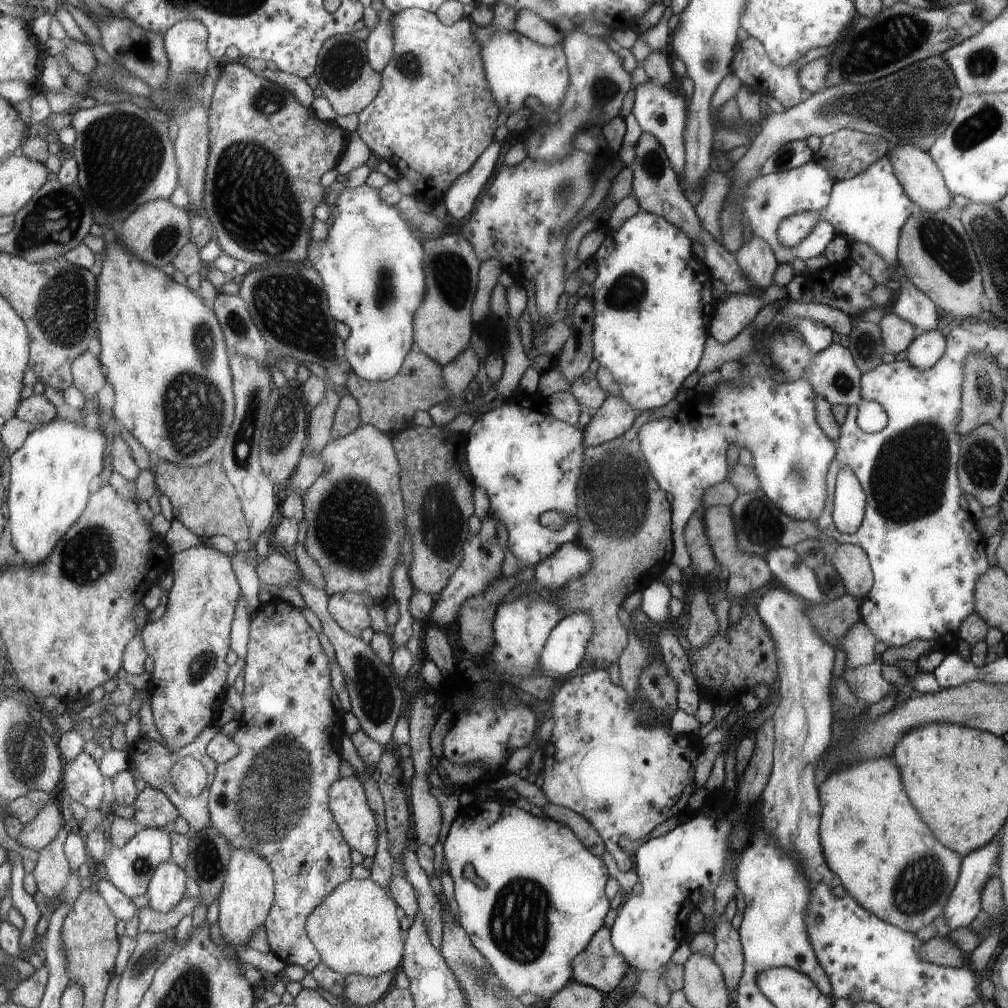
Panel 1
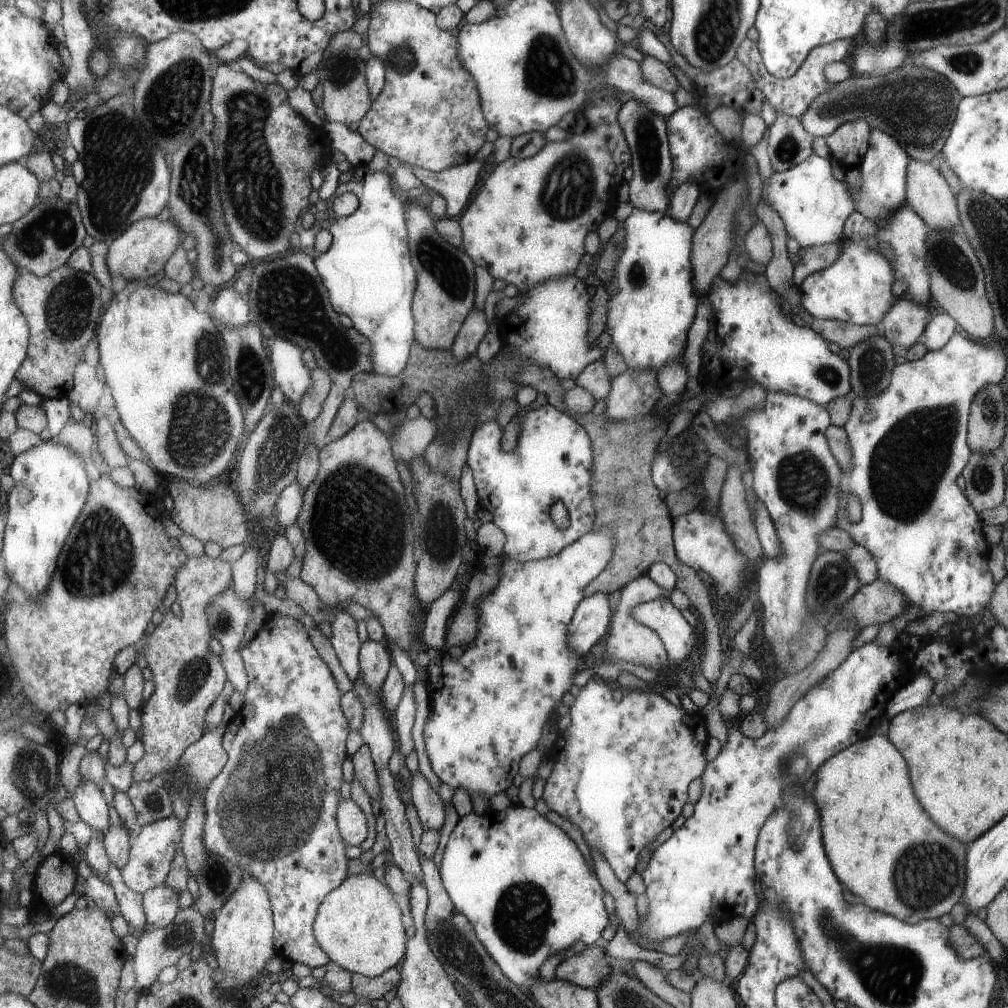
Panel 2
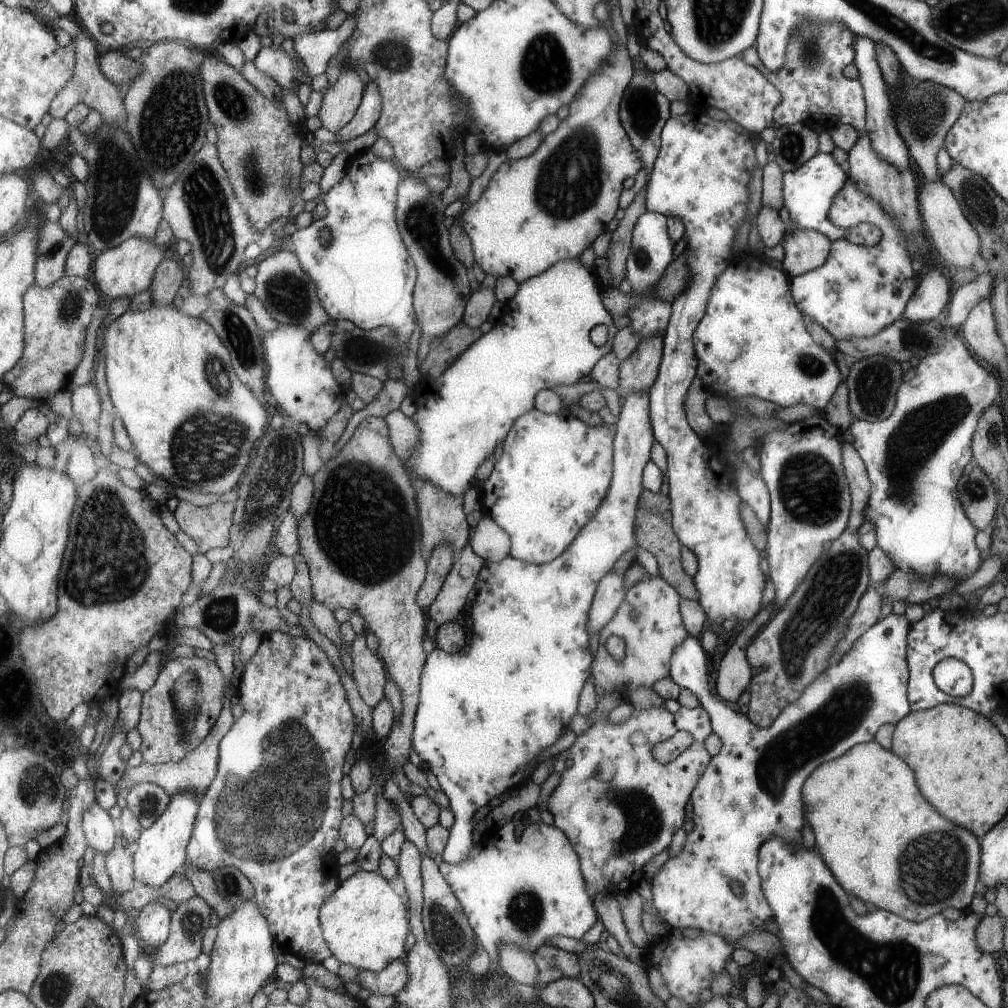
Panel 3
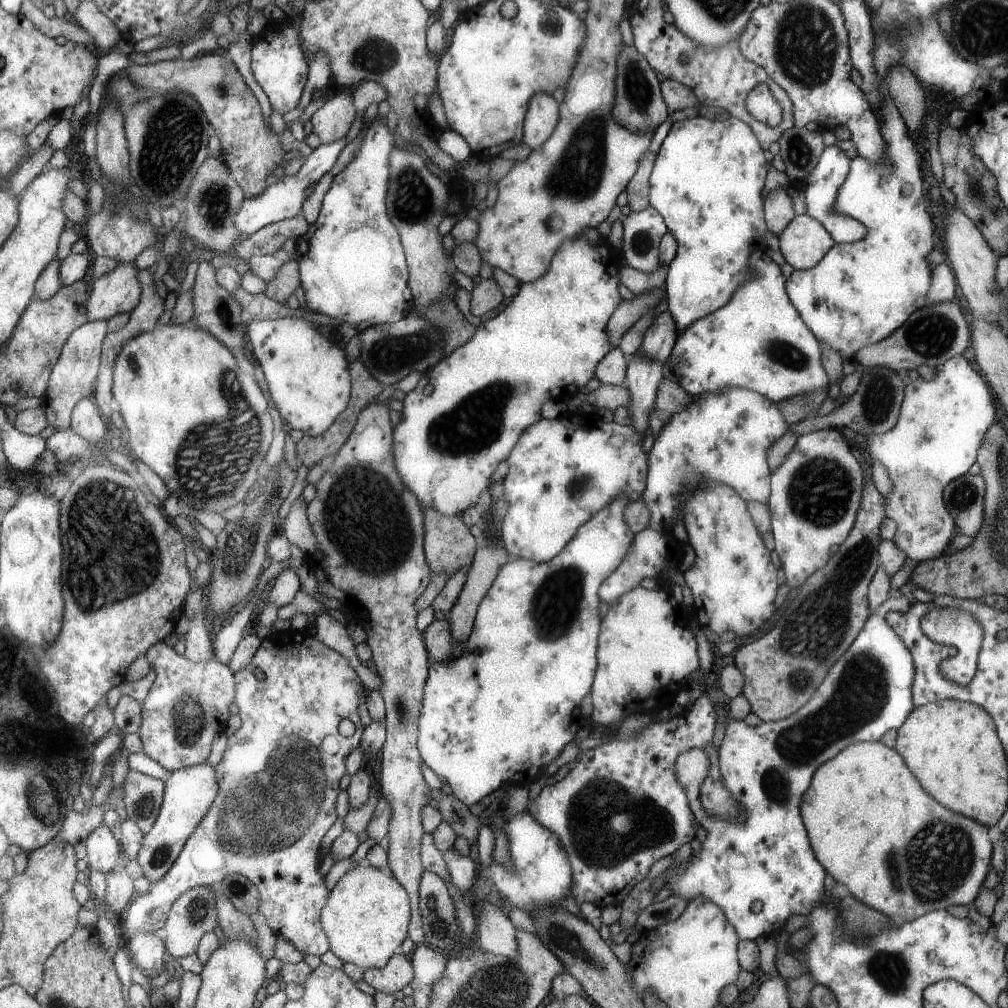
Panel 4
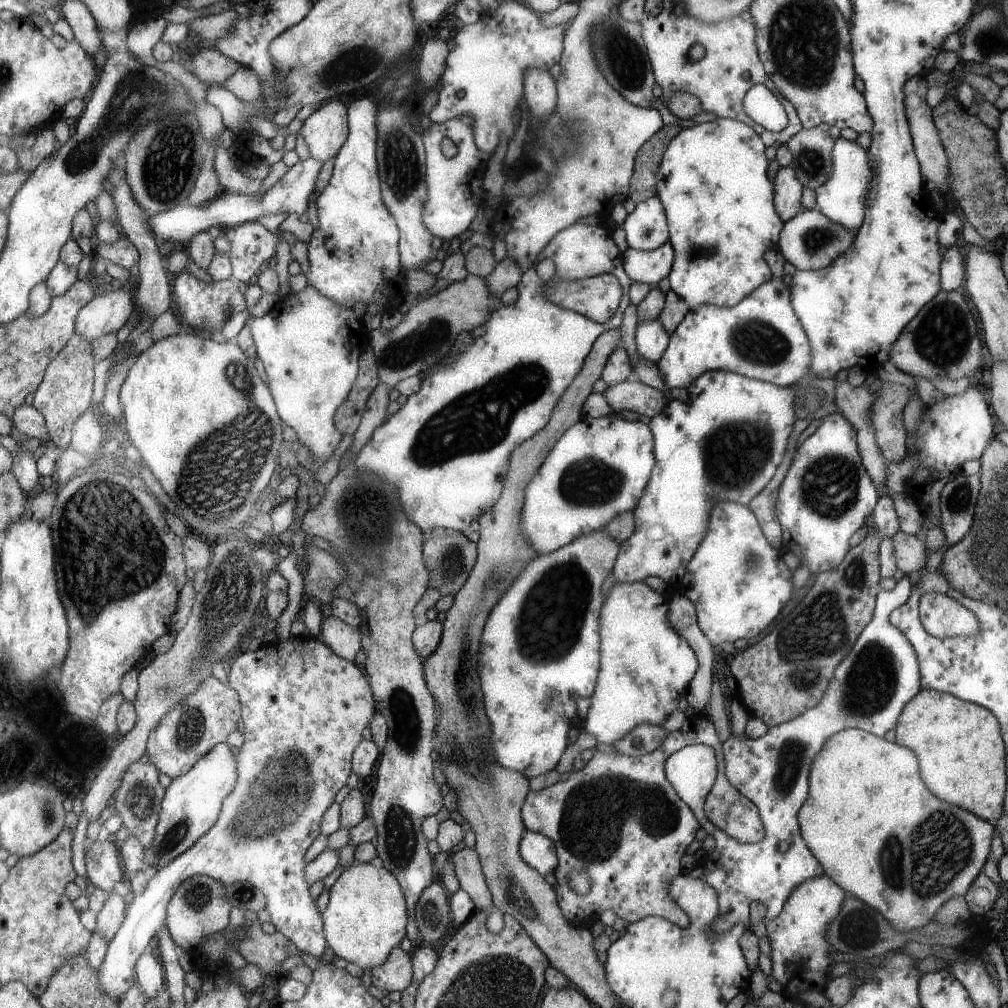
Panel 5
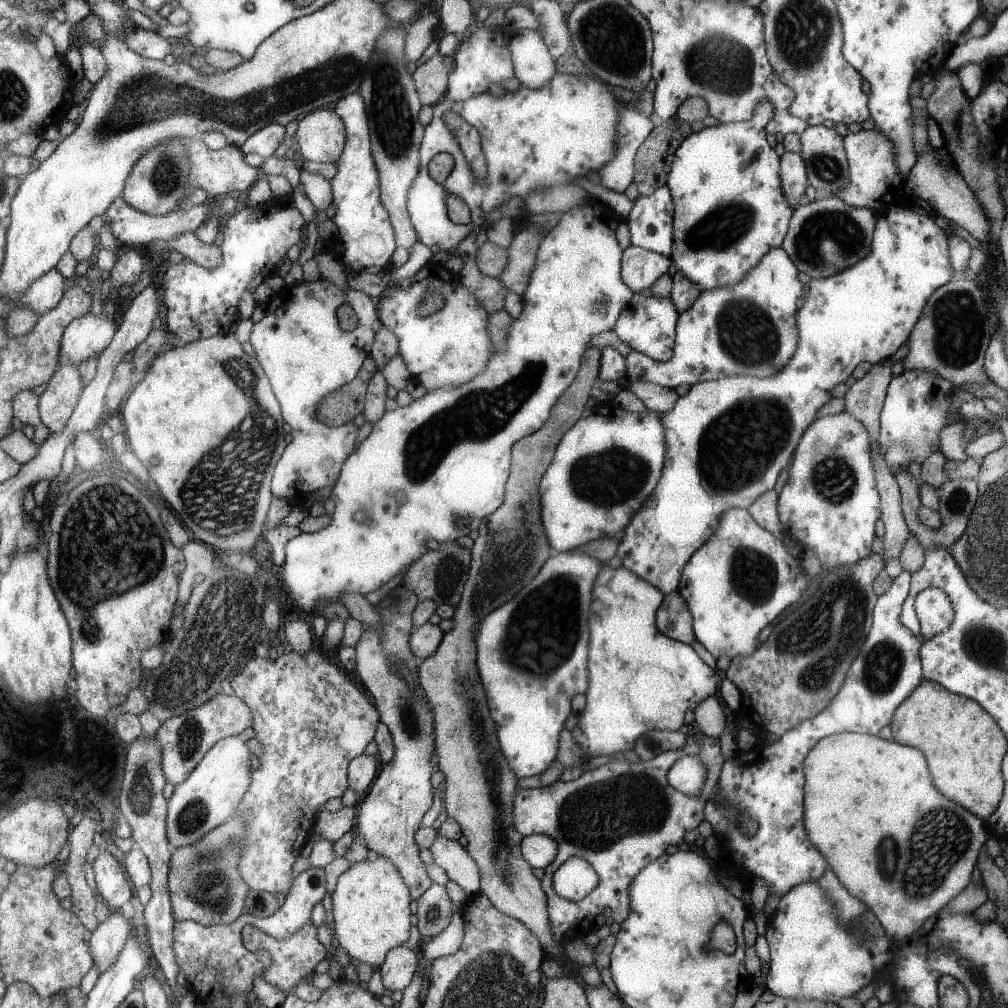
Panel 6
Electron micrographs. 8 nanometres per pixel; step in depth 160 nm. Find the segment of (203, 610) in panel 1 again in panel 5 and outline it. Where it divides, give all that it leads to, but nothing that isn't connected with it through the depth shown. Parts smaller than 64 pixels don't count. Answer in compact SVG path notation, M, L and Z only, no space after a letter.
M213 676L207 677L194 693L173 706L148 733L148 760L171 779L186 773L207 751L218 743L225 743L227 734L235 728L239 714L242 714L237 695L238 691L228 683L218 682Z

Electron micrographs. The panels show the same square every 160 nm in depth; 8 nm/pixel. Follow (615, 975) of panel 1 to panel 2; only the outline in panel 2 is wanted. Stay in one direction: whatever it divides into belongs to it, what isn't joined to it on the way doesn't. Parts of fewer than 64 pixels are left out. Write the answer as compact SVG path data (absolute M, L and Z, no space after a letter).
M598 943L586 945L583 950L567 955L556 965L554 978L595 990L599 983L607 981L611 970L609 959Z

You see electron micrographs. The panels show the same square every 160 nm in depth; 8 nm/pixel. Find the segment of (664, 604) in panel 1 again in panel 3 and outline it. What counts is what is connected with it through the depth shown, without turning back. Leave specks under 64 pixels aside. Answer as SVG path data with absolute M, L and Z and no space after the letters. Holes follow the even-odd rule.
M889 613L887 616L881 619L877 619L875 624L872 624L851 646L847 652L844 652L843 656L839 657L835 662L831 663L822 673L819 673L813 682L805 687L803 693L798 698L797 701L786 706L778 717L766 727L755 726L749 718L747 718L744 710L743 711L733 711L730 710L727 704L715 698L713 694L709 691L708 687L708 670L705 666L705 656L706 652L702 649L700 645L700 638L688 636L675 648L675 654L672 654L671 666L670 666L670 678L671 680L679 686L680 689L690 690L695 698L699 701L705 710L707 710L710 715L710 723L713 727L712 731L717 733L717 736L721 739L721 748L717 754L710 758L709 766L702 774L701 780L695 785L693 792L691 793L691 808L693 815L691 820L693 822L693 829L689 834L685 835L685 840L683 840L683 847L681 851L675 858L668 858L667 861L660 867L658 872L653 876L653 880L650 884L650 891L652 893L651 901L653 902L653 911L661 919L661 921L668 927L668 929L677 928L681 929L683 927L697 928L701 932L708 932L711 934L716 934L722 936L724 939L737 940L746 935L747 933L761 932L765 931L765 924L769 920L774 918L774 912L767 902L766 896L763 894L761 882L758 871L758 850L767 842L772 835L784 838L787 843L799 843L801 837L801 827L803 826L803 818L805 816L805 808L802 803L802 786L808 780L810 774L818 768L819 765L823 764L825 761L830 761L839 755L846 752L853 745L859 743L868 743L874 740L873 736L875 731L881 724L892 724L897 725L903 717L909 713L910 703L906 698L906 686L909 682L909 670L908 664L906 662L906 630L909 628L909 623L905 619L904 614L894 614ZM735 880L741 884L743 888L743 894L741 896L735 896L731 892L729 887L729 882Z

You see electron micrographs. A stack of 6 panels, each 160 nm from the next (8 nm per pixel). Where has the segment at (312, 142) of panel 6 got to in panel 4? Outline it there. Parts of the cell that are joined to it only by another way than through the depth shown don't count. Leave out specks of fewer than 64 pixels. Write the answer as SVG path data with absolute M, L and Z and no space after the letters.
M338 88L336 93L315 110L310 118L312 133L324 145L345 136L355 120L355 107L351 92Z

